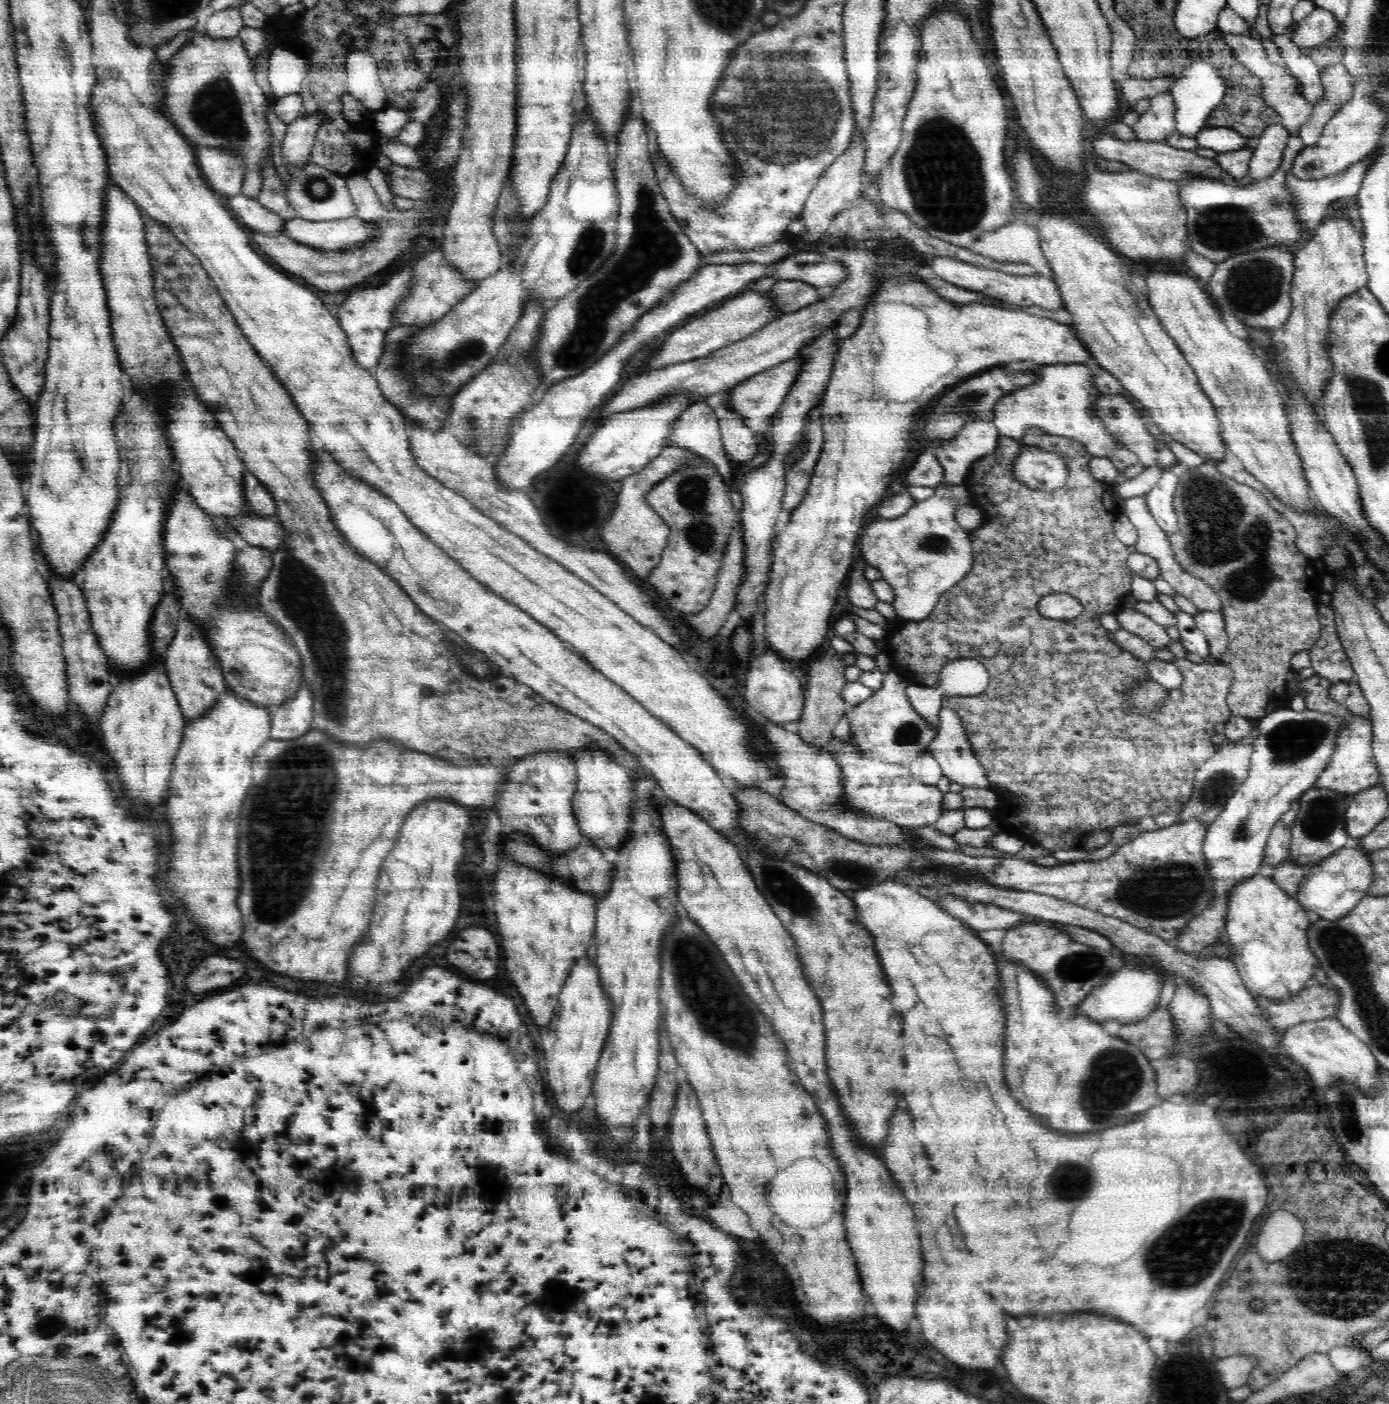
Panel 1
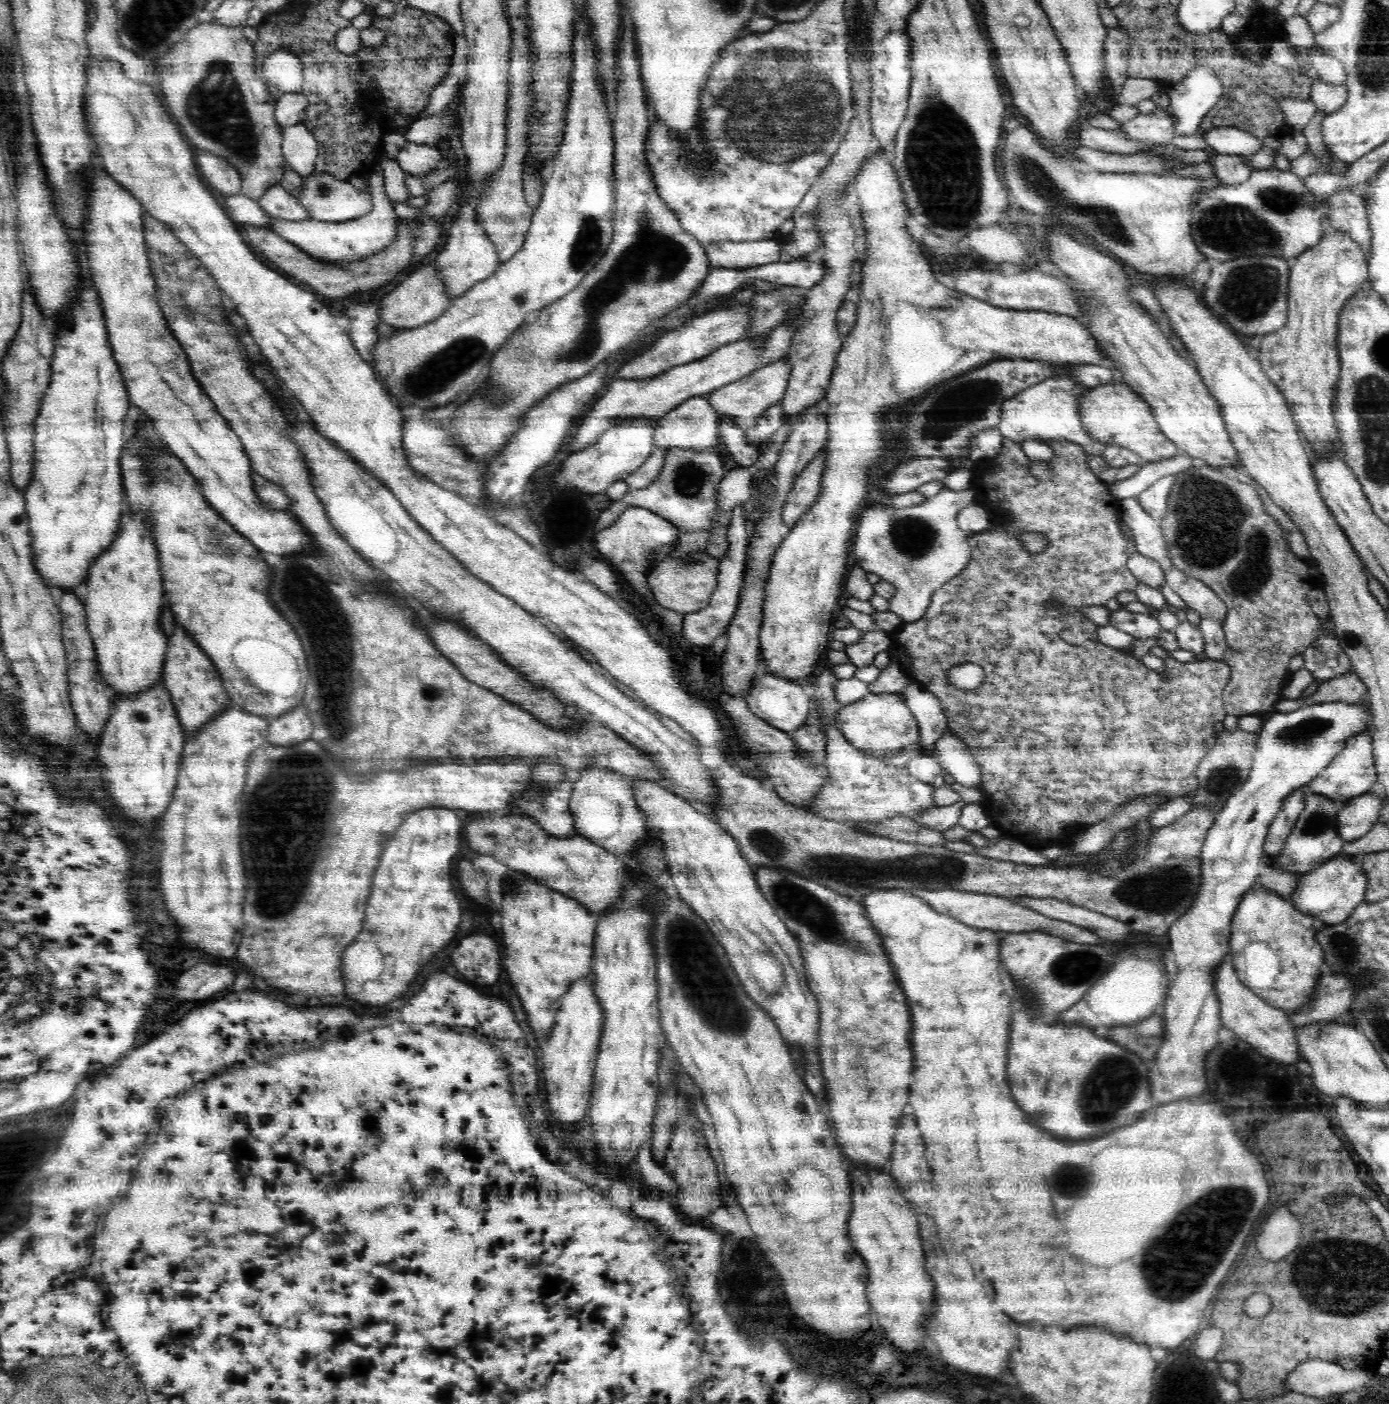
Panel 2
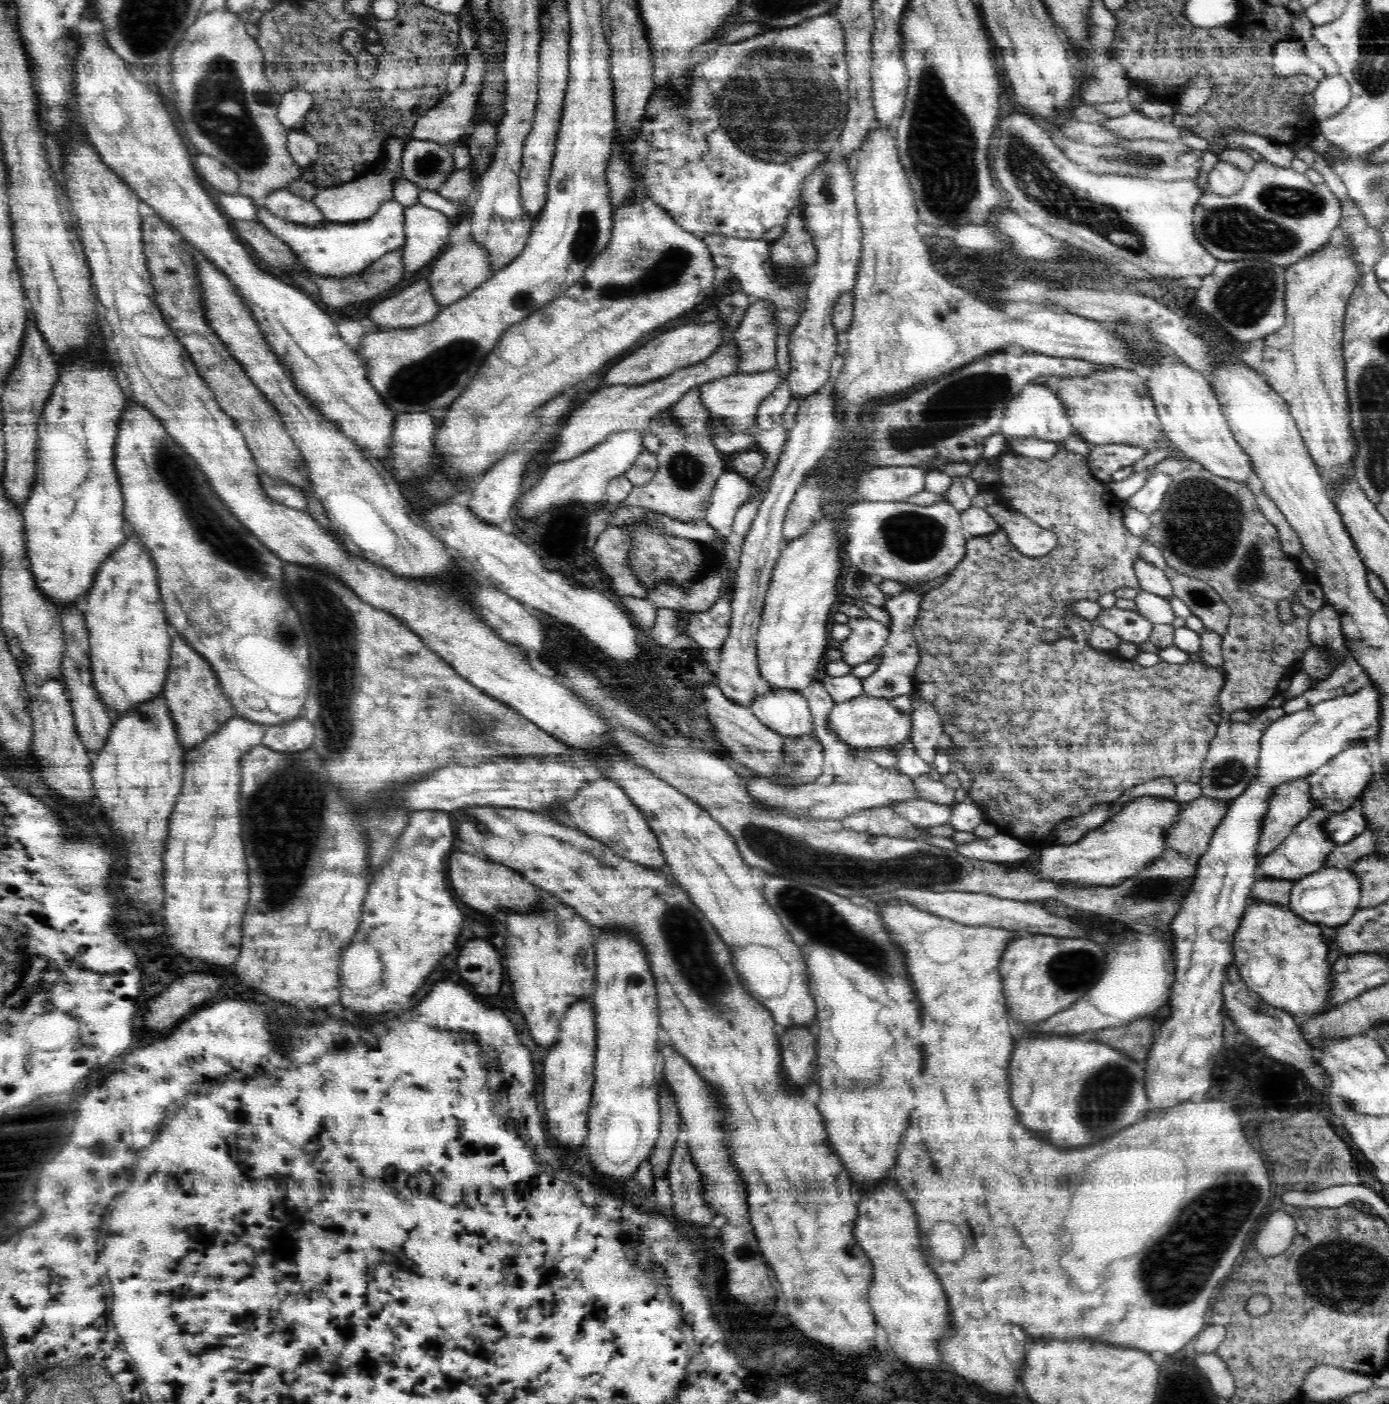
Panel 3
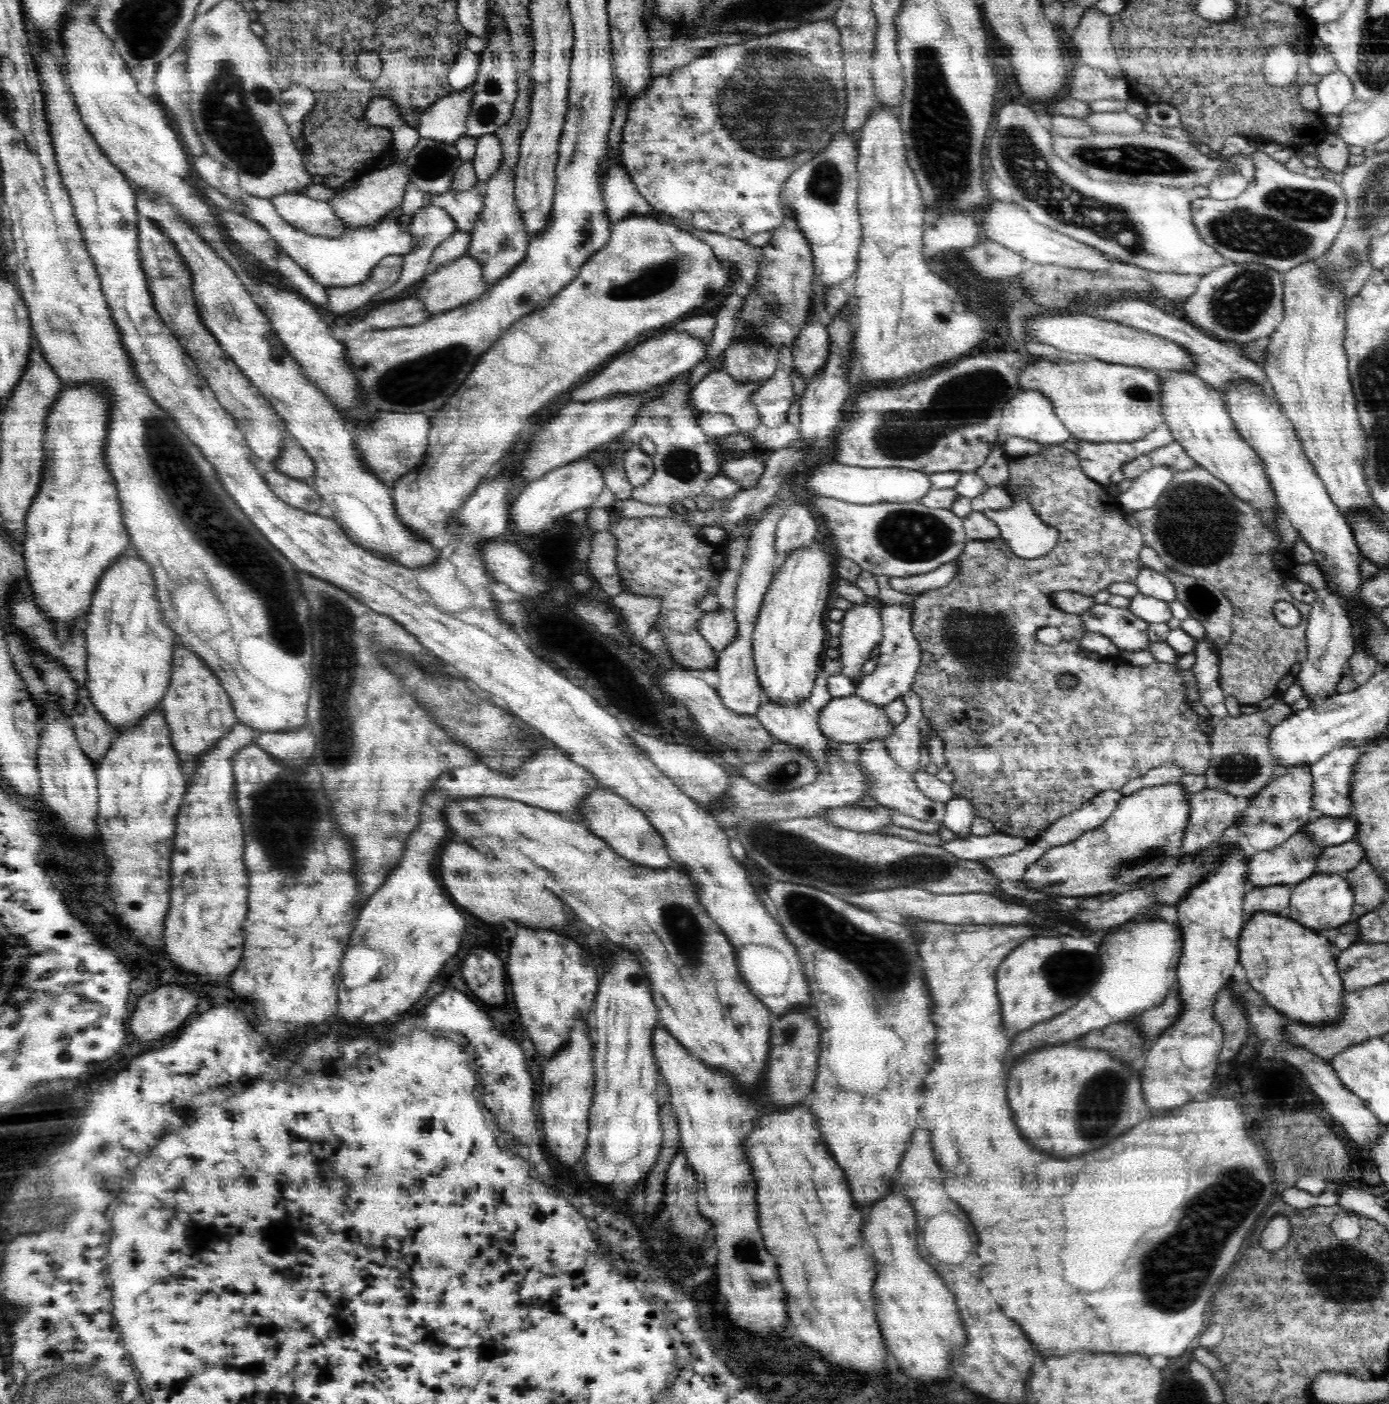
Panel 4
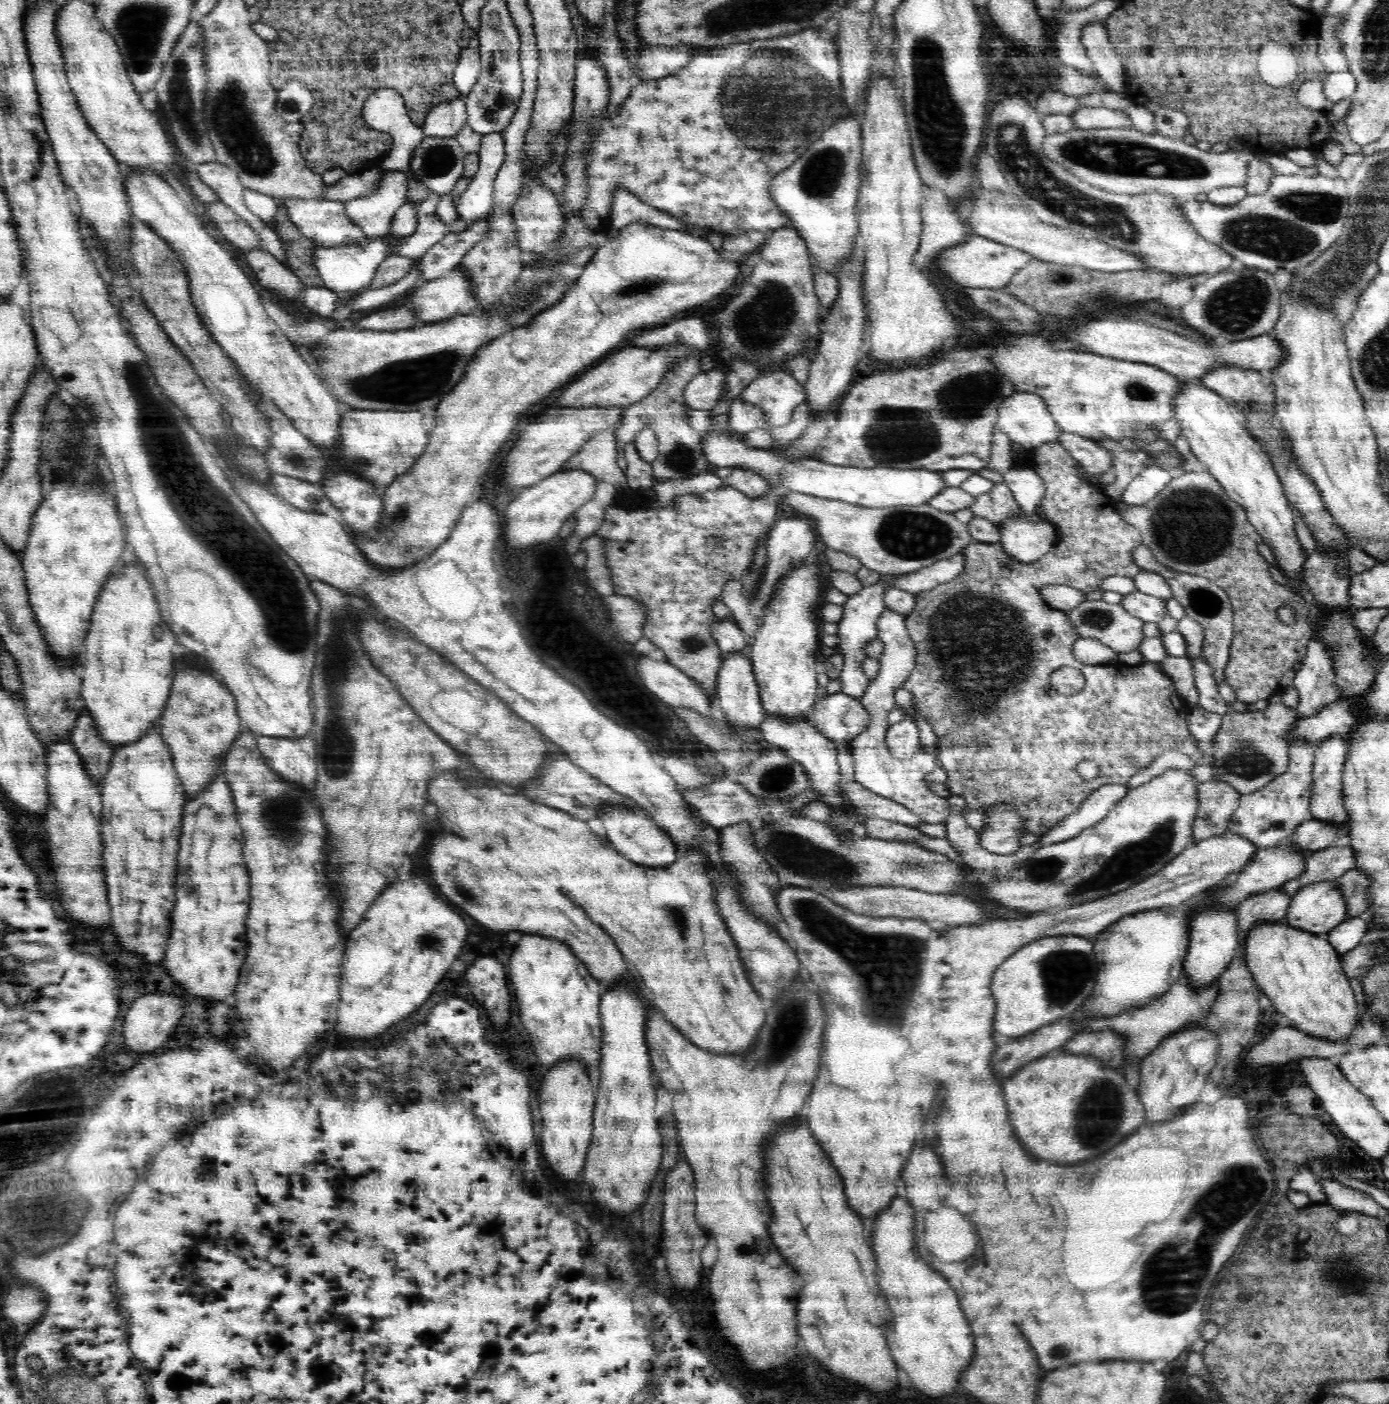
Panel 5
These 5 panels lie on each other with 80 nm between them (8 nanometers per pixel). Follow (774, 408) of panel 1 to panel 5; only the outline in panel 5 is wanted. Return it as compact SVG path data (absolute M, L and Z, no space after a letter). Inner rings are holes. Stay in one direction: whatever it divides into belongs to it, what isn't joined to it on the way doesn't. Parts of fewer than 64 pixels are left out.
M723 368L697 374L686 384L684 399L688 408L712 411L725 394L726 373ZM736 397L728 410L728 425L730 430L739 434L741 437L744 433L756 428L766 426L765 414L760 408L753 406L751 403Z

